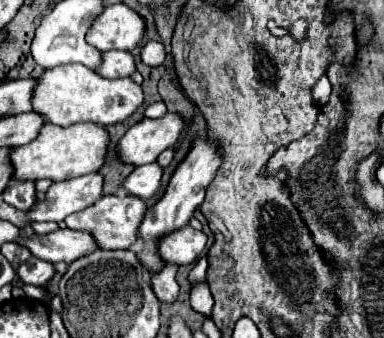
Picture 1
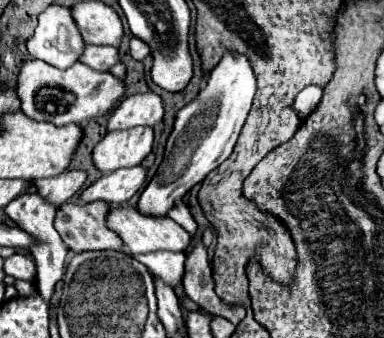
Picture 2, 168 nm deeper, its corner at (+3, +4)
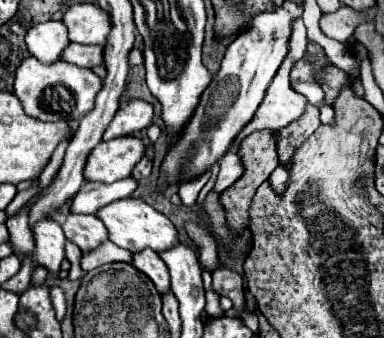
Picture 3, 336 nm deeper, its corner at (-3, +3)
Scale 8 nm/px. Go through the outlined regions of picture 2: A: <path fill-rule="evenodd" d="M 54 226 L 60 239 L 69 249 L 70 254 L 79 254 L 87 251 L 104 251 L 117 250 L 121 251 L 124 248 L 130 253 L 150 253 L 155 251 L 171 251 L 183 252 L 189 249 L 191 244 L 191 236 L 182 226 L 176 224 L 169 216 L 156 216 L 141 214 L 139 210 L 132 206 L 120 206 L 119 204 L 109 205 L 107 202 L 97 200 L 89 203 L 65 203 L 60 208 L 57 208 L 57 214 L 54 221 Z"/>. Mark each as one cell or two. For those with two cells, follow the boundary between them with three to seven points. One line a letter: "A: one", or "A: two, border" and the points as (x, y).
A: two, border (109, 205), (105, 216), (105, 224), (118, 236), (124, 247)

